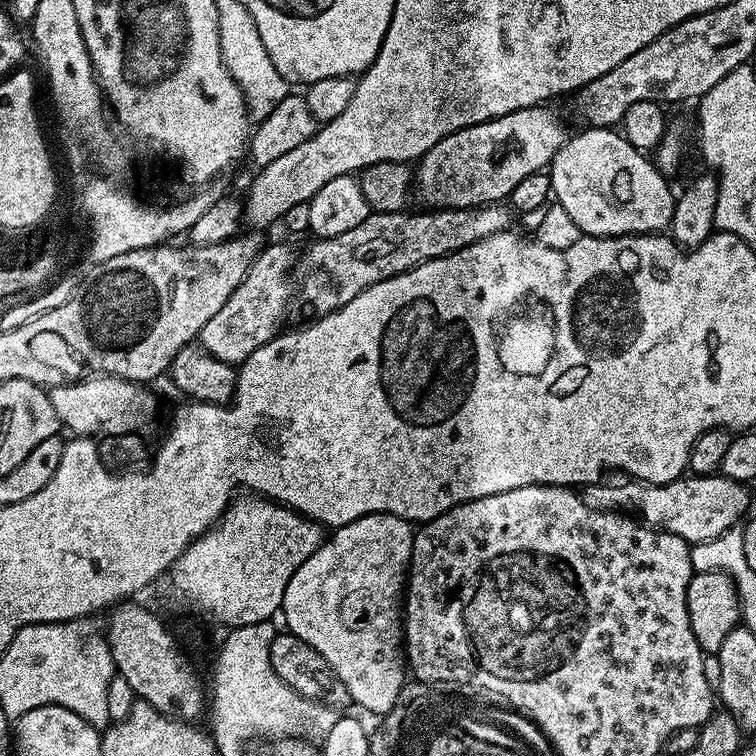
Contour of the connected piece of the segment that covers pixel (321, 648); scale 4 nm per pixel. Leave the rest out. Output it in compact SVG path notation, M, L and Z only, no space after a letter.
M372 512L335 529L298 570L286 586L282 617L287 631L299 640L314 646L346 686L349 697L357 700L368 712L389 712L406 683L406 645L404 643L404 614L406 585L412 563L414 528L409 521L389 512Z

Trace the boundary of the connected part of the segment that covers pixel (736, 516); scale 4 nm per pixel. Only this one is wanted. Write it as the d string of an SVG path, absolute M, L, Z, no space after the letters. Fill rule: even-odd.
M615 470L603 477L603 507L625 514L638 514L639 519L657 532L669 532L682 538L687 544L710 542L718 534L737 527L745 519L748 508L748 488L719 474L698 476L685 474L678 480L665 484L643 484ZM640 512L640 513L636 513Z

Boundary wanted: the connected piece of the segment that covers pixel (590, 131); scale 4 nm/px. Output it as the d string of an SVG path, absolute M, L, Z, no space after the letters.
M585 127L585 132L569 135L564 141L564 145L558 150L558 154L554 154L550 165L550 175L552 179L551 195L554 197L555 203L562 206L562 210L566 210L566 214L570 214L570 218L574 218L574 222L578 222L581 233L586 236L643 236L645 234L660 234L671 225L672 215L674 214L674 206L676 205L676 196L672 188L667 184L665 173L656 167L655 163L640 149L636 148L629 140L619 131L612 128L594 128Z

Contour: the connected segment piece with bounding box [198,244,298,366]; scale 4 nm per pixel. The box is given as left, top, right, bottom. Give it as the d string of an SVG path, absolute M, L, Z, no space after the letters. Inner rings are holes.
M272 244L269 246L261 247L260 253L256 255L256 260L250 266L250 270L246 274L246 278L242 278L242 282L238 286L238 290L234 290L234 294L230 294L230 298L226 298L226 306L222 306L222 310L218 310L218 314L214 314L214 318L210 318L210 322L206 322L206 326L202 326L200 335L198 337L199 347L203 348L204 351L209 352L214 358L218 358L222 362L231 364L233 366L239 366L244 363L246 358L250 358L250 354L254 354L254 350L258 350L258 346L266 346L266 342L270 342L278 333L285 327L284 315L288 312L288 303L292 300L292 288L294 292L294 269L298 264L297 253L292 253L292 248L288 244Z

